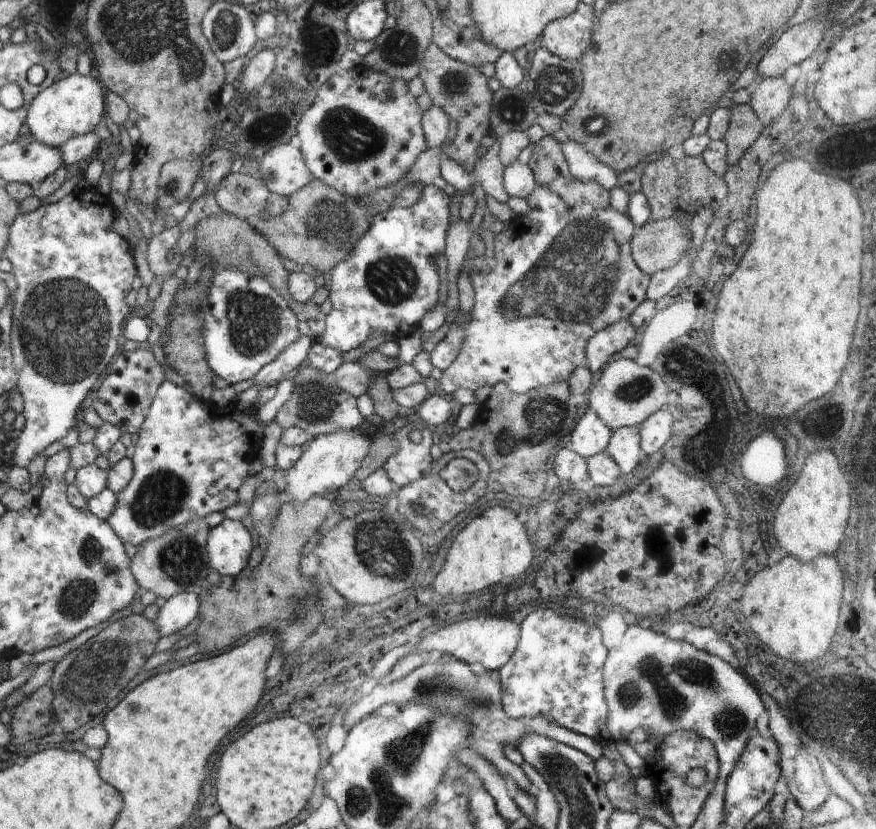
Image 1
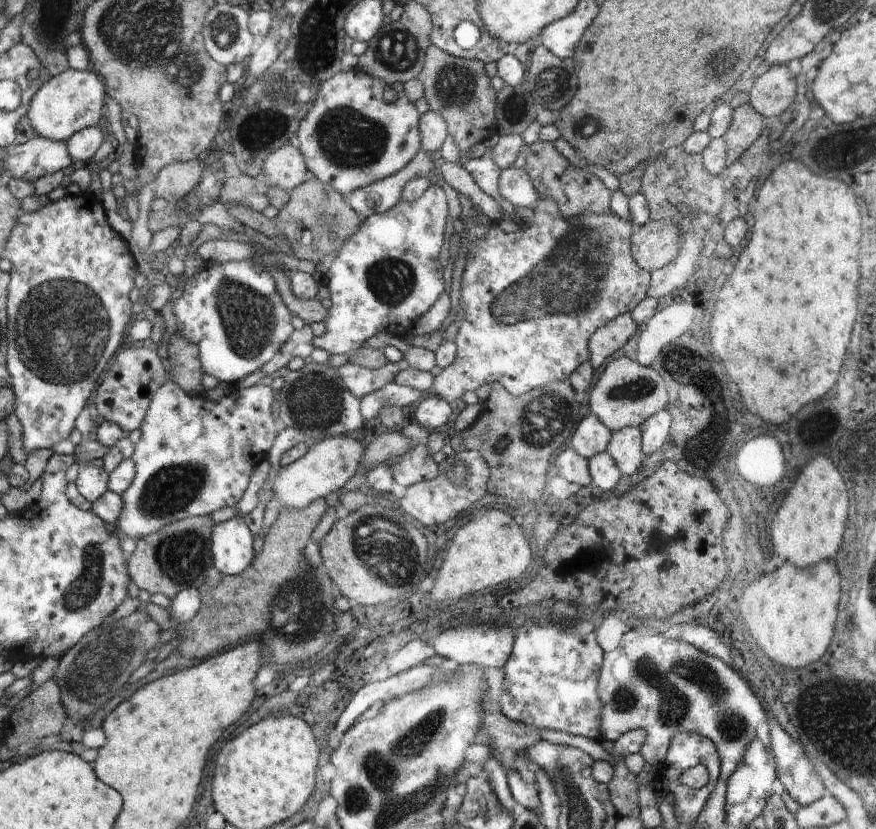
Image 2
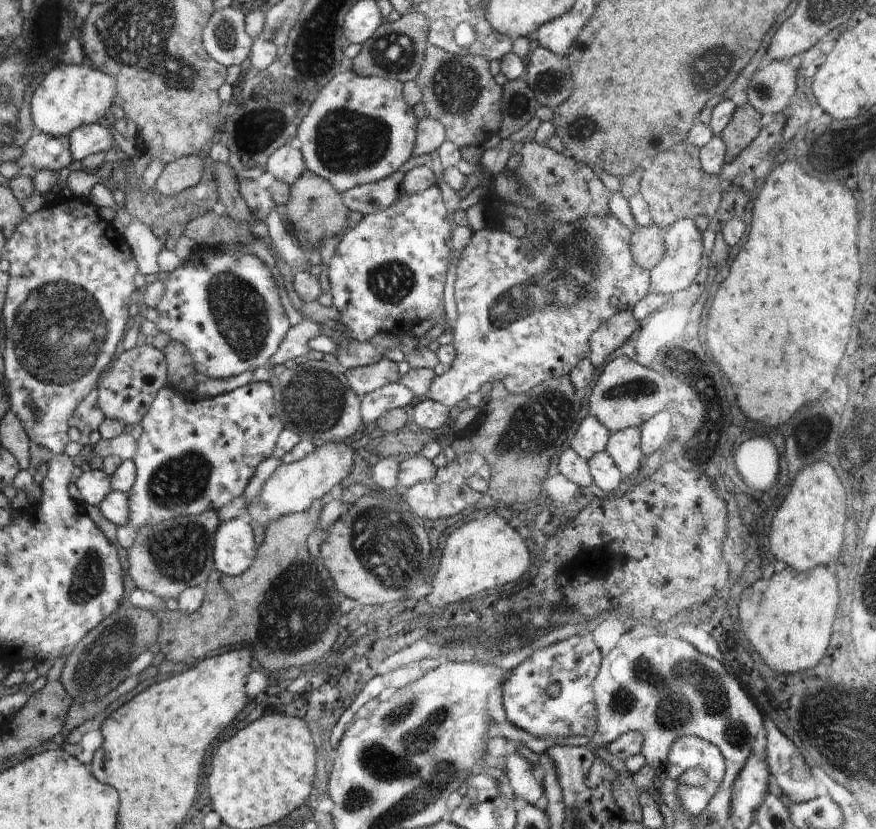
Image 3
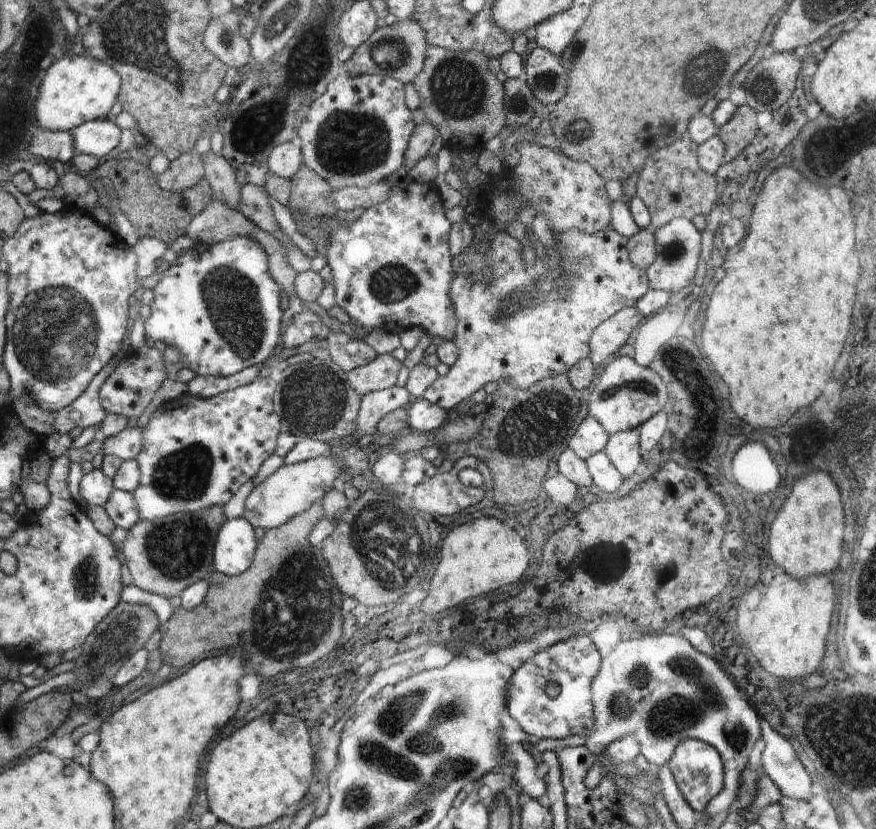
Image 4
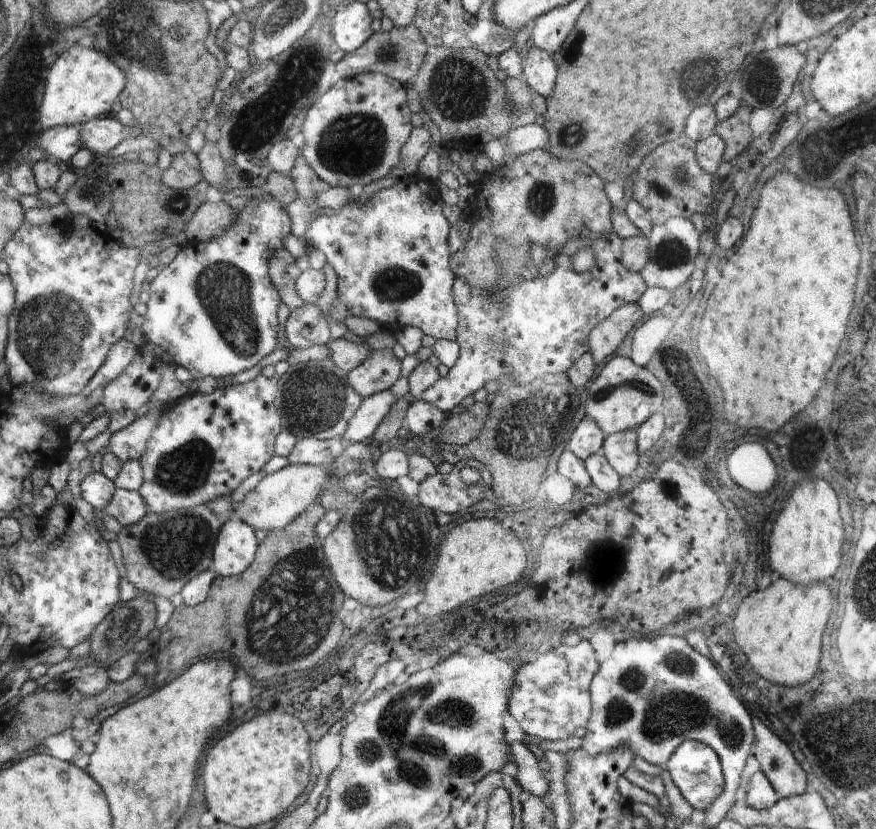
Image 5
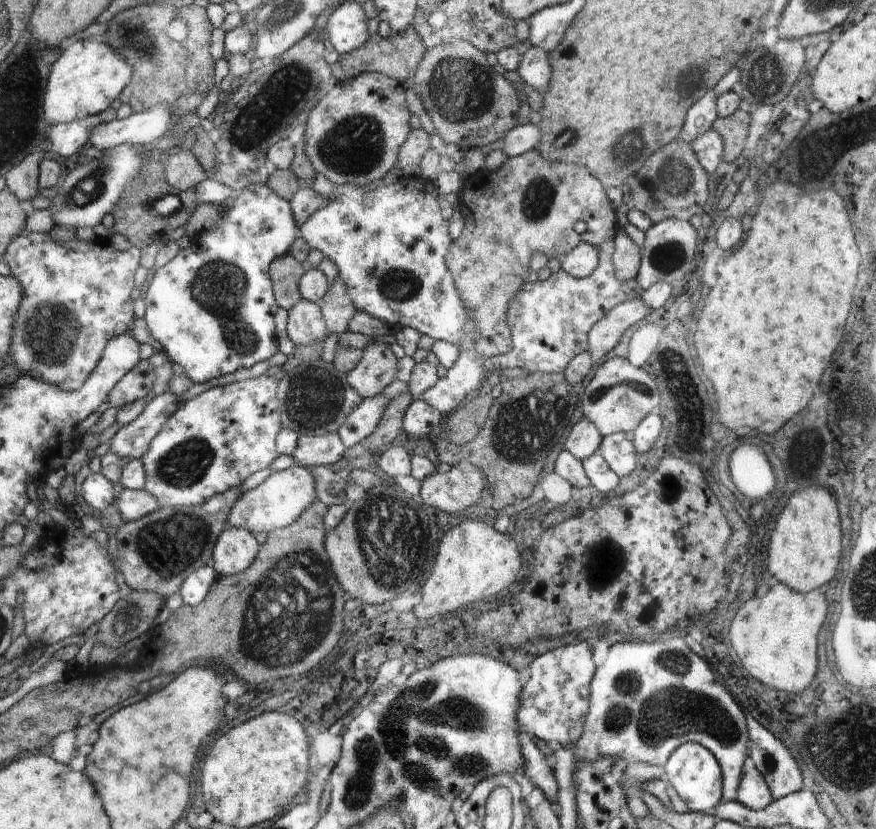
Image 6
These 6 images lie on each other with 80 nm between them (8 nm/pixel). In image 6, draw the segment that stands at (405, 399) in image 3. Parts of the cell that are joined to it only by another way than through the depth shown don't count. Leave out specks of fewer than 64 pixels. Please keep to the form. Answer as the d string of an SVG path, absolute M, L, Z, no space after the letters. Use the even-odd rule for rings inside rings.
M383 394L362 400L361 404L350 414L344 426L336 432L346 449L356 446L358 442L374 432L389 402L390 399Z

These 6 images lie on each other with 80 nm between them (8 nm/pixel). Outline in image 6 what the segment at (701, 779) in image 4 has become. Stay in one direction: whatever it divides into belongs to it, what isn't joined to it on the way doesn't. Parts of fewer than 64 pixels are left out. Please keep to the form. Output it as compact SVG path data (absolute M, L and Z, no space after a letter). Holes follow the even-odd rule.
M682 743L666 761L665 779L683 798L694 813L709 813L721 802L723 793L723 774L716 757L705 746L698 743Z

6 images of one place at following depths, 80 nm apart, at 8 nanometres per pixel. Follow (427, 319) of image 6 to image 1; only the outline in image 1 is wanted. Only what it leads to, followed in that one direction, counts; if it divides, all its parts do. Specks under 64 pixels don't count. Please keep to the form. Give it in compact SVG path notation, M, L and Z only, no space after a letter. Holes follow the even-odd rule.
M427 185L421 189L419 201L409 207L390 207L373 216L372 225L364 237L357 242L353 253L338 263L330 274L330 302L332 310L325 316L325 331L316 342L327 347L341 350L343 353L358 348L373 330L384 330L398 338L410 334L418 326L424 315L433 310L438 303L440 276L436 256L445 250L445 236L449 227L450 196L436 185Z

